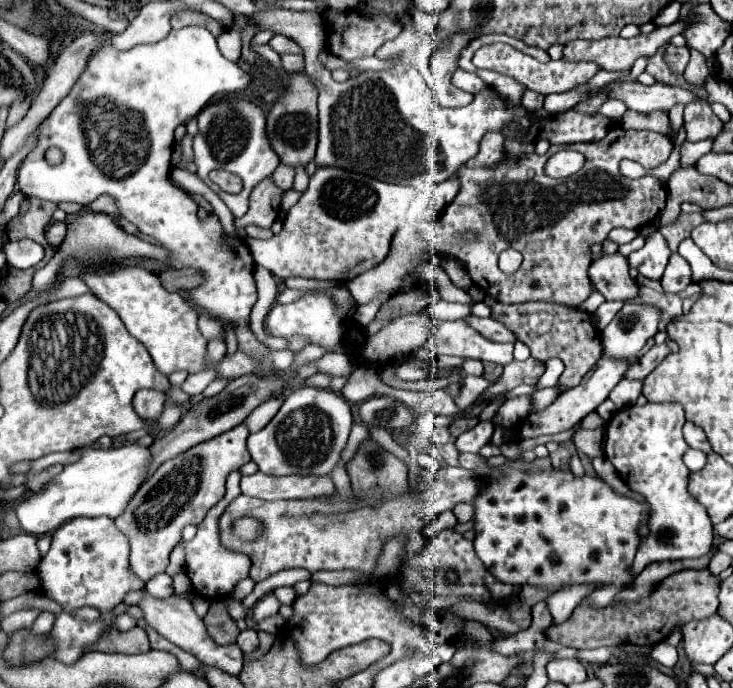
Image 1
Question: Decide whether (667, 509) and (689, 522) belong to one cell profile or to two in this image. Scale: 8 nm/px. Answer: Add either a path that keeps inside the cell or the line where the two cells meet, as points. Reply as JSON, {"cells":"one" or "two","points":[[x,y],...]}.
{"cells":"one","points":[[686,520]]}

